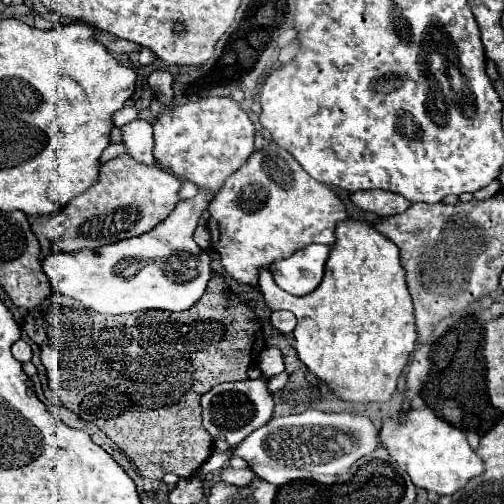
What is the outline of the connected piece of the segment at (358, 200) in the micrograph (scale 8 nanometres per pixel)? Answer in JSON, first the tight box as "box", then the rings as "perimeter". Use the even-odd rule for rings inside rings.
{"box":[350,191,412,217],"perimeter":[[[356,191],[350,195],[352,203],[368,213],[386,217],[386,215],[396,215],[396,213],[404,213],[412,203],[404,197],[400,197],[398,193],[380,193],[380,191]]]}

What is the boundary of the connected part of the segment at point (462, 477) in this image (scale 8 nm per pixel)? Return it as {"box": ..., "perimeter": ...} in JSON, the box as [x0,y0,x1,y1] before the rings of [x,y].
{"box":[380,409,484,495],"perimeter":[[[416,409],[404,413],[404,417],[384,419],[380,435],[384,447],[396,459],[396,463],[410,475],[412,483],[436,495],[452,495],[462,489],[472,477],[484,473],[484,461],[468,445],[466,433],[438,419],[428,409]]]}

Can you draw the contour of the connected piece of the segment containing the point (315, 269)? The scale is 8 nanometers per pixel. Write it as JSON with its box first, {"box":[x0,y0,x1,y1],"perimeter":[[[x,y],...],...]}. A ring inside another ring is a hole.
{"box":[272,245,330,295],"perimeter":[[[308,245],[296,251],[290,259],[278,261],[272,267],[276,285],[292,295],[312,293],[322,281],[328,255],[330,255],[328,245]]]}

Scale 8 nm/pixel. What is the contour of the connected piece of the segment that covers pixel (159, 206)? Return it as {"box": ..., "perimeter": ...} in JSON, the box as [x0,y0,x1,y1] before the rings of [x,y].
{"box":[44,155,182,253],"perimeter":[[[122,155],[104,163],[100,179],[82,195],[74,197],[64,209],[54,213],[46,221],[44,233],[50,241],[58,241],[60,251],[66,253],[94,247],[96,241],[106,241],[108,245],[120,239],[136,237],[154,229],[174,211],[180,201],[180,189],[182,181],[168,173],[162,165],[144,165],[130,155]]]}

